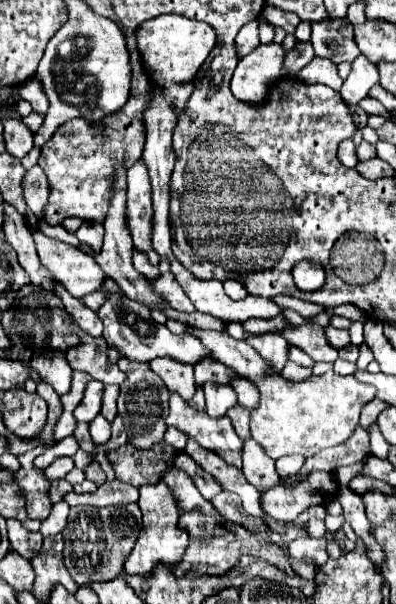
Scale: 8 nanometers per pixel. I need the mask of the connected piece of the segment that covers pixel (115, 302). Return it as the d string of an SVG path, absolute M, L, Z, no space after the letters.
M119 292L107 294L107 302L101 304L101 308L97 310L97 316L101 318L101 322L105 326L103 338L107 340L107 344L131 360L149 362L151 358L157 358L157 356L169 356L169 358L175 358L179 362L195 364L201 356L209 356L209 352L201 346L201 342L197 338L193 338L191 334L177 336L177 334L169 332L167 326L153 322L149 308L121 296Z

